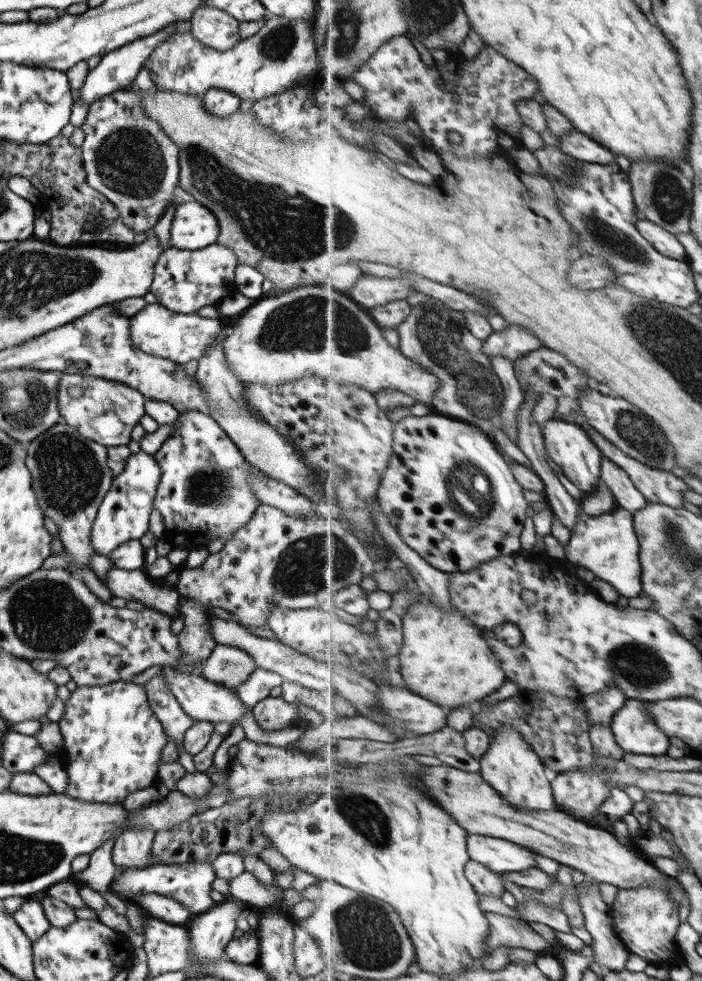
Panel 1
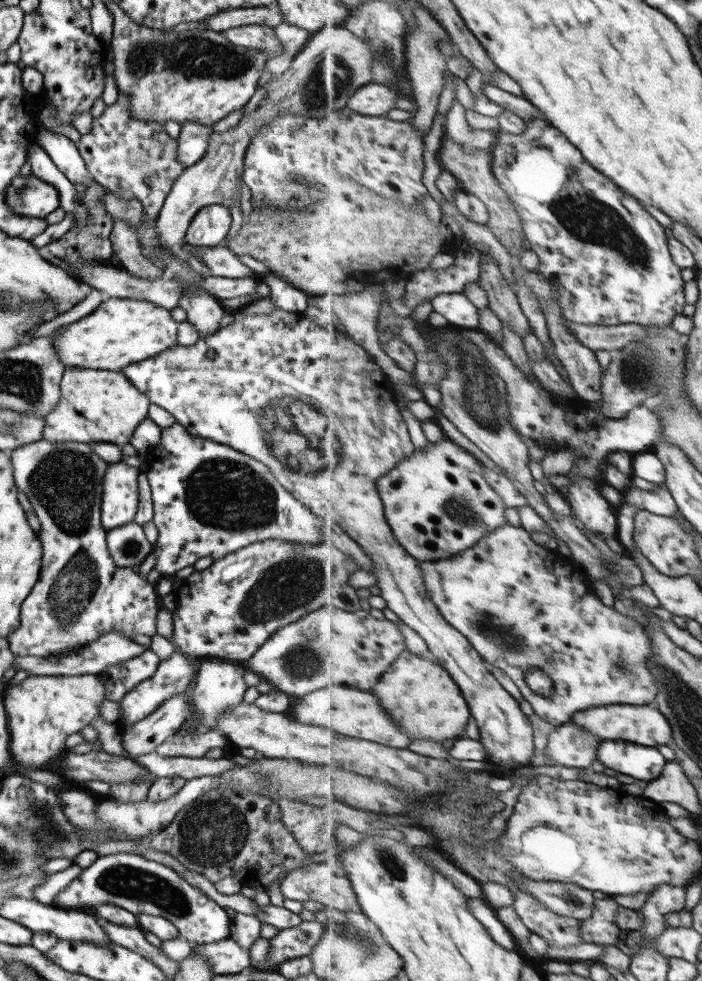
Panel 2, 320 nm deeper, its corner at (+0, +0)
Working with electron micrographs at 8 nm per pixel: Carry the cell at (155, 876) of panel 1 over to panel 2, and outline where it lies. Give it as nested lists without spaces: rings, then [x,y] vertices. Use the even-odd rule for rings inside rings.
[[[109,854],[108,856],[98,856],[91,866],[82,871],[71,882],[55,893],[50,904],[59,909],[80,910],[85,906],[97,908],[102,904],[113,904],[127,912],[137,914],[147,914],[160,916],[168,920],[177,929],[178,936],[183,937],[187,942],[193,944],[212,943],[219,940],[231,938],[231,919],[227,917],[223,907],[209,899],[201,890],[189,885],[184,879],[179,877],[171,867],[145,860],[135,854]]]

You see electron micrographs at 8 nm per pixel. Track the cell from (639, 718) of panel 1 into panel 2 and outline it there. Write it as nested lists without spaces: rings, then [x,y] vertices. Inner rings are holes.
[[[605,740],[597,751],[598,760],[608,769],[643,782],[657,780],[668,763],[659,748],[651,748],[625,740]]]

